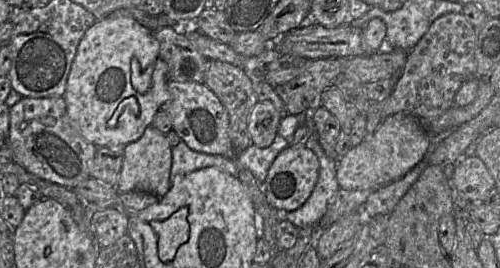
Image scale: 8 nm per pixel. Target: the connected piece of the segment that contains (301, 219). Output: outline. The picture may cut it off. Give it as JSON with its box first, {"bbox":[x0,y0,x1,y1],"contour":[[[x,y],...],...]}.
{"bbox":[282,131,341,229],"contour":[[[315,131],[305,144],[315,152],[320,161],[320,173],[316,186],[308,200],[300,208],[288,213],[282,213],[286,220],[299,229],[306,226],[317,226],[341,188],[337,181],[337,161],[326,155],[319,139]]]}

